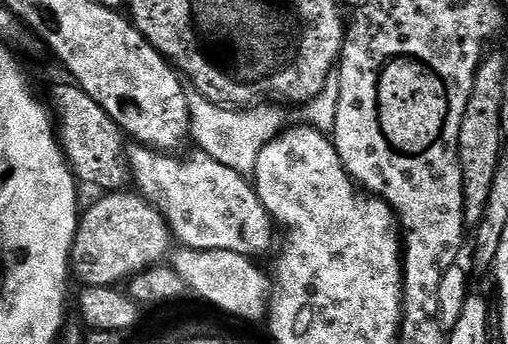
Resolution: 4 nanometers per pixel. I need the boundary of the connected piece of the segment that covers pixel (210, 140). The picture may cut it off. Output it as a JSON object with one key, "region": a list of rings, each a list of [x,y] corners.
{"region":[[[190,90],[188,99],[188,111],[190,121],[190,138],[196,141],[196,148],[205,153],[209,158],[215,159],[225,167],[235,170],[246,177],[252,176],[258,168],[257,161],[261,150],[265,145],[269,146],[287,129],[294,121],[293,113],[288,106],[271,101],[263,101],[254,104],[250,111],[249,119],[242,119],[235,114],[232,108],[217,105],[207,100],[196,90]]]}

